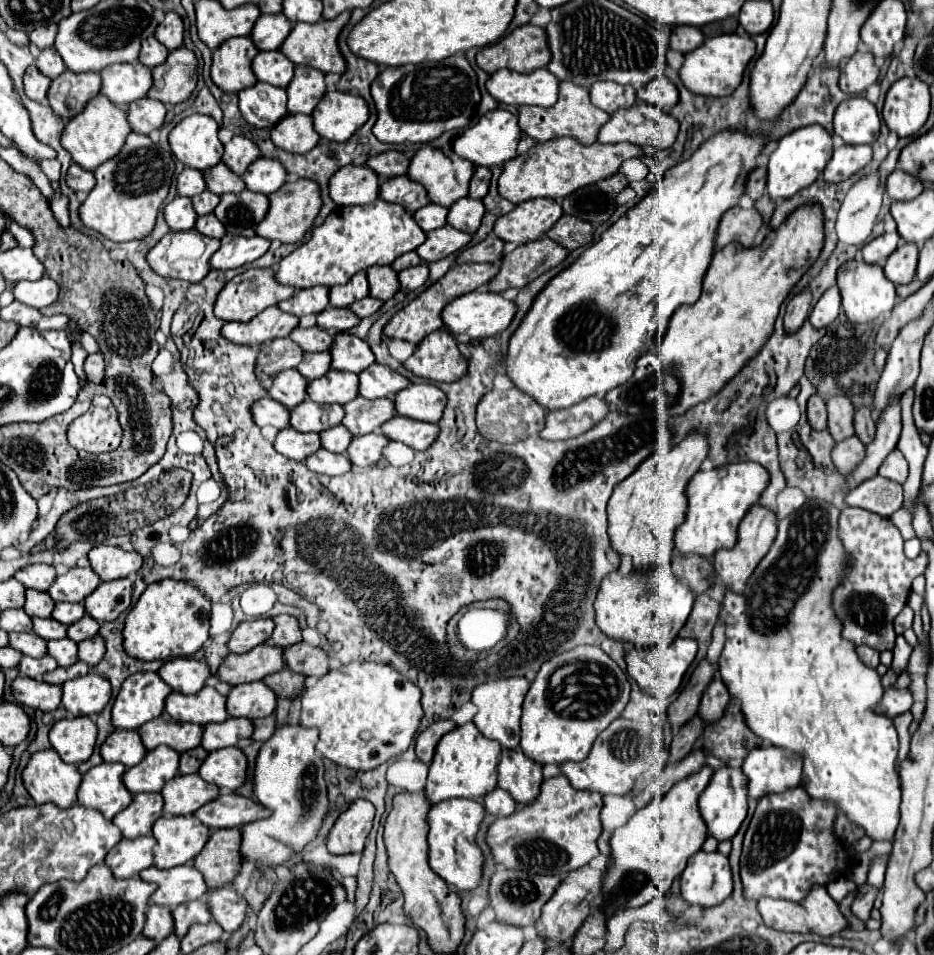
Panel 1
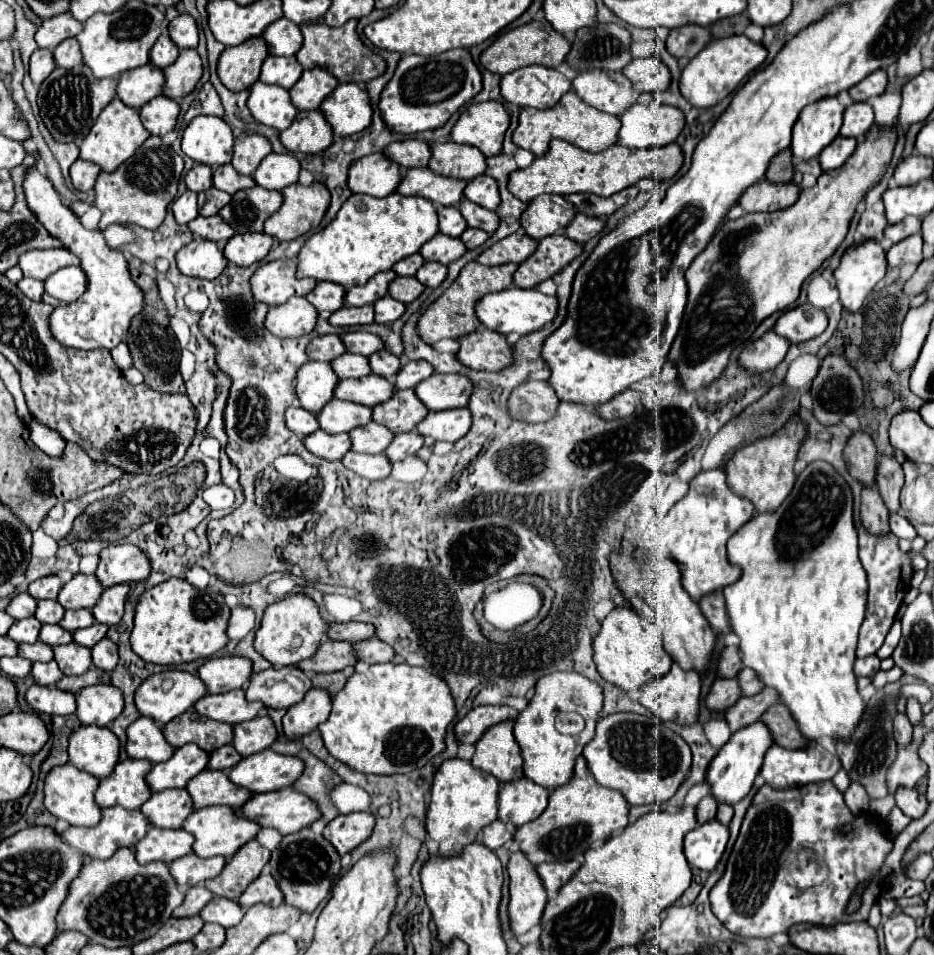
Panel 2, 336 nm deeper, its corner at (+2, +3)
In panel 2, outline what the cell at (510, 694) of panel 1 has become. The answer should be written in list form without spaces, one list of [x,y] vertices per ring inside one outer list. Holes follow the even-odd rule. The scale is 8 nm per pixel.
[[[504,720],[504,722],[498,722],[494,726],[490,726],[482,738],[476,742],[476,752],[472,756],[472,764],[474,768],[478,770],[484,770],[484,772],[490,772],[494,778],[498,778],[500,782],[508,782],[508,780],[516,780],[516,778],[522,778],[522,752],[516,744],[516,738],[514,738],[514,732],[512,732],[512,726],[514,722],[512,720]]]

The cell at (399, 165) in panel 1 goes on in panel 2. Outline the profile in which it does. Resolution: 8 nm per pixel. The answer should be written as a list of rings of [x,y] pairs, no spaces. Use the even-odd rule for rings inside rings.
[[[402,140],[402,142],[392,142],[386,150],[384,156],[402,168],[424,168],[430,160],[430,146],[422,140]]]

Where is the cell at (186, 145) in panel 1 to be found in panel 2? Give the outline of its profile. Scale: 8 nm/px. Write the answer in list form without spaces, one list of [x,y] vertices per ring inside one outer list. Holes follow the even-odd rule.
[[[196,116],[182,136],[182,152],[206,166],[228,164],[232,160],[232,144],[230,126],[218,116]]]

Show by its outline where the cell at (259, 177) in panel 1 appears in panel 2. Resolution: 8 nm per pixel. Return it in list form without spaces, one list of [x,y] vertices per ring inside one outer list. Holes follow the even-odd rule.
[[[272,152],[260,162],[252,178],[256,180],[258,186],[266,190],[282,190],[298,180],[298,172],[300,172],[300,164],[292,154]]]

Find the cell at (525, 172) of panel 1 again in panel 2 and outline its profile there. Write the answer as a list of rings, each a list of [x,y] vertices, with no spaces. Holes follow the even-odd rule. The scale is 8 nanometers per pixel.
[[[552,140],[544,156],[536,158],[528,168],[514,170],[508,180],[508,190],[524,202],[532,202],[540,194],[574,194],[590,192],[598,196],[612,196],[624,186],[632,186],[640,178],[654,178],[658,182],[670,180],[682,166],[682,150],[678,144],[668,144],[664,148],[628,150],[620,144],[606,148],[604,152],[592,154],[580,150],[564,140]]]

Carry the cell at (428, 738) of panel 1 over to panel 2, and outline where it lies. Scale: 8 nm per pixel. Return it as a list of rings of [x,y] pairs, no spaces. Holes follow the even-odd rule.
[[[478,706],[478,708],[470,710],[454,726],[456,740],[458,740],[458,744],[474,744],[486,732],[486,728],[490,728],[496,722],[514,720],[516,714],[518,712],[508,706]]]

